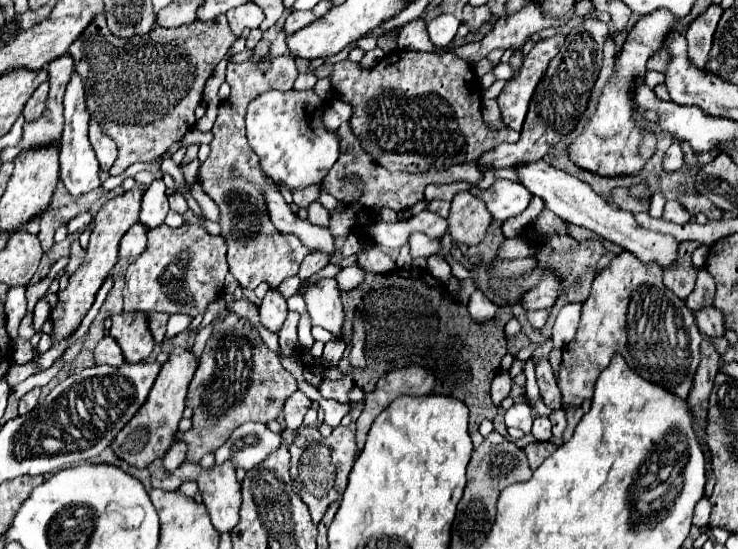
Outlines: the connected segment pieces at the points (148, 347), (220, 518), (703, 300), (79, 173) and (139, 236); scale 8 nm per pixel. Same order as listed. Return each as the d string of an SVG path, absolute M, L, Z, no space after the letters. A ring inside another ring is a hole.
M130 311L112 315L110 335L118 339L126 363L138 363L146 359L154 349L154 337L148 329L148 317L144 311Z
M224 463L216 465L214 469L204 469L196 481L216 531L232 531L240 519L238 511L242 503L240 483L236 481L234 467Z
M700 269L698 271L698 279L696 279L696 287L694 291L688 295L686 299L686 307L690 307L692 311L696 311L696 307L704 307L704 305L712 305L716 291L714 279Z
M78 73L72 75L68 87L66 87L66 95L64 95L64 131L62 131L62 141L60 141L60 179L64 181L68 193L78 199L84 193L92 191L94 187L100 185L98 181L98 159L94 155L94 149L90 147L88 141L88 121L90 121L90 113L84 107L84 83L78 77Z
M138 221L134 223L120 241L120 257L138 257L146 249L148 229Z

